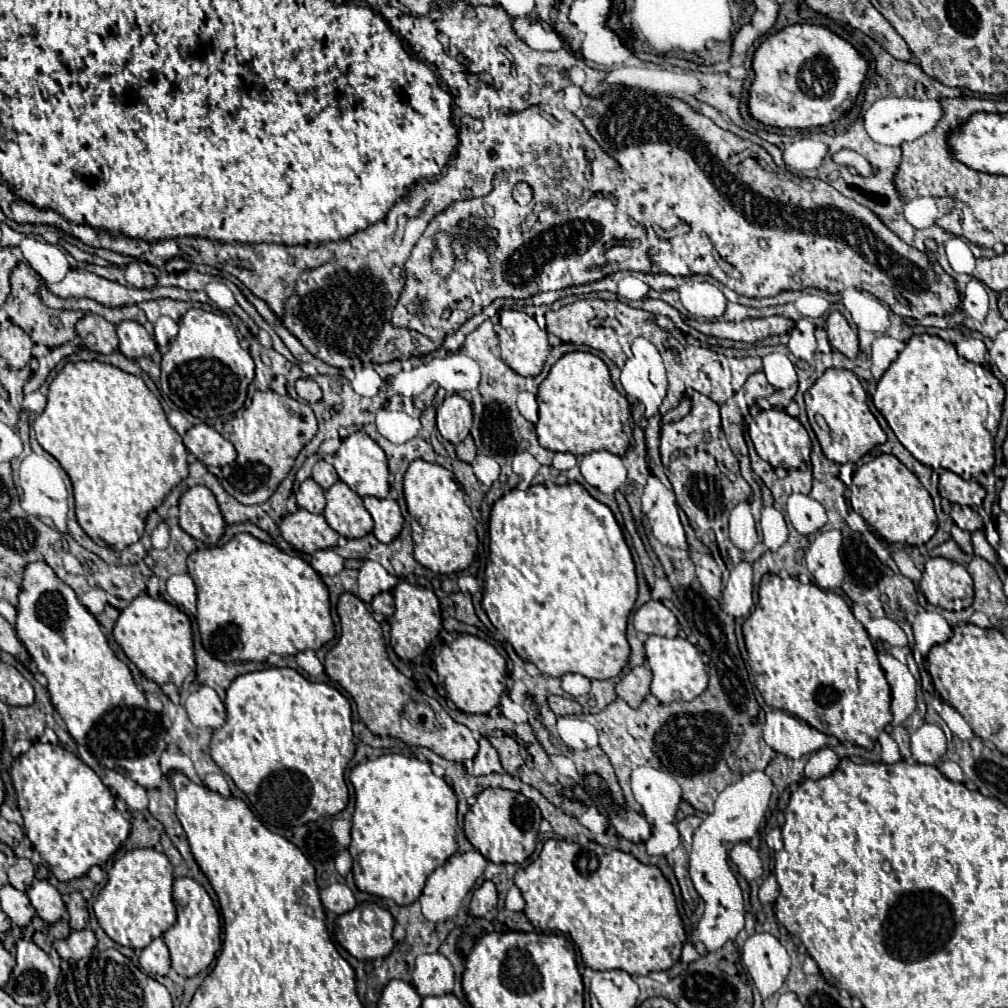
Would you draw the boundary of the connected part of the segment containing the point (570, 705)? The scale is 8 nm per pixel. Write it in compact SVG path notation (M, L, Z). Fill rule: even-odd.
M549 696L547 698L549 708L555 712L555 716L577 716L583 712L581 704L575 702L573 698L563 698L563 696Z

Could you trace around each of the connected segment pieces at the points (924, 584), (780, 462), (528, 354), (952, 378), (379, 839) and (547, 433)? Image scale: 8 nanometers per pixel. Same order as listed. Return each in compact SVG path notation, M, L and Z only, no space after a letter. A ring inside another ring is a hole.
M929 558L919 586L929 604L949 612L961 612L973 602L973 580L969 572L965 566L947 558Z
M771 408L771 410L761 410L755 418L753 424L757 428L757 434L753 434L753 444L757 454L769 462L773 468L801 468L803 464L809 464L809 454L811 454L811 438L803 424L789 416L781 408Z
M501 310L501 360L521 376L537 376L549 354L547 332L525 312Z
M915 334L907 340L903 352L877 382L877 390L873 394L875 408L885 416L899 442L921 464L951 470L965 480L975 478L983 472L991 472L995 465L993 438L1001 420L1003 398L1005 390L989 370L981 366L981 372L977 374L977 366L959 356L951 342L945 342L943 338L931 334Z
M385 754L357 764L349 780L355 788L355 812L349 852L353 856L353 876L361 892L391 898L397 904L413 904L425 886L427 876L457 852L457 796L447 782L433 774L429 762L413 756Z
M569 352L561 356L539 384L537 392L539 444L551 452L571 452L575 456L607 450L623 456L633 438L629 422L629 402L611 382L605 362L589 352Z

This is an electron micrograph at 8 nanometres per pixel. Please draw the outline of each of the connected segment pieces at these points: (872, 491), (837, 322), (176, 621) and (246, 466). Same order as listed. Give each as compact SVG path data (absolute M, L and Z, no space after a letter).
M879 454L877 458L861 464L853 472L851 508L873 526L885 542L923 546L937 530L937 516L933 510L931 494L923 488L919 478L907 470L893 454Z
M833 310L827 318L827 336L835 350L845 354L847 358L855 358L859 354L859 338L857 332L849 326L845 316L837 310Z
M147 594L133 598L133 602L121 610L113 636L125 656L141 670L141 674L159 686L173 682L181 688L181 680L195 670L191 622L185 612L161 598L151 598Z
M257 390L251 404L241 408L239 416L225 422L221 434L225 434L225 438L229 438L237 450L237 460L221 468L221 484L225 492L229 492L241 504L263 504L289 474L301 448L317 434L317 418L309 404L299 402L289 394L281 396L273 390Z

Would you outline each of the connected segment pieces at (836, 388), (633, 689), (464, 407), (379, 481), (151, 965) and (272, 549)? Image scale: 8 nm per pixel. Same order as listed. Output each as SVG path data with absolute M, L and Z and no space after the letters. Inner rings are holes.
M829 368L825 374L805 392L805 406L809 424L825 450L825 456L837 464L859 462L873 446L887 440L877 418L869 410L869 400L863 384L851 370Z
M637 666L621 678L621 682L615 686L615 692L631 708L639 708L645 696L649 694L649 684L651 684L651 670L645 666Z
M449 396L437 408L437 428L441 436L453 444L463 442L473 424L471 404L461 396Z
M355 432L343 440L341 448L333 454L333 466L339 478L359 496L385 498L389 494L389 470L387 470L385 452L365 432Z
M155 938L149 946L145 946L141 950L139 964L145 970L145 974L149 974L149 976L153 976L153 974L167 976L167 972L171 970L171 960L169 960L169 950L167 950L163 938Z
M241 532L227 544L195 550L187 558L189 574L197 588L197 626L201 642L213 658L231 662L261 662L269 654L295 656L301 650L319 650L335 636L331 620L331 602L321 576L299 556L289 556L281 548L261 542L255 536Z

